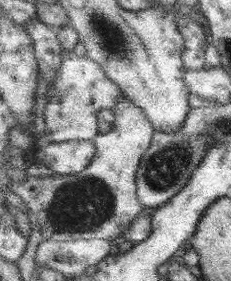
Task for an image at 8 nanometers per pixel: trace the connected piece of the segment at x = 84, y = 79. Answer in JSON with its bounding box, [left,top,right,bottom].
[46,50,123,143]

